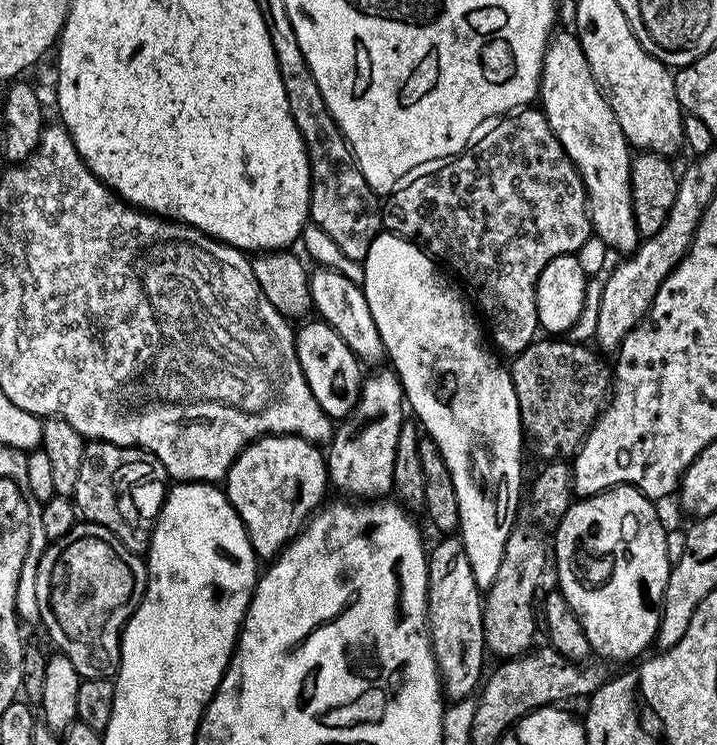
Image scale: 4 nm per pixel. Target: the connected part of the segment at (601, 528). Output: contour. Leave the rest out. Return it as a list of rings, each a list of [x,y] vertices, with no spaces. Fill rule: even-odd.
[[[618,484],[614,488],[608,488],[604,492],[598,492],[594,496],[585,496],[577,499],[572,507],[568,509],[568,513],[561,518],[559,526],[554,529],[556,536],[556,548],[554,544],[554,568],[556,564],[556,580],[558,590],[566,598],[566,602],[570,602],[570,606],[574,610],[574,614],[578,614],[578,622],[582,622],[582,630],[586,630],[586,638],[590,642],[592,652],[597,657],[603,658],[605,661],[612,660],[632,660],[643,657],[644,652],[656,639],[656,632],[660,629],[660,613],[664,603],[664,591],[666,590],[666,582],[670,565],[666,556],[666,532],[662,528],[662,522],[659,521],[656,513],[656,505],[649,500],[644,493],[632,487],[631,484]]]

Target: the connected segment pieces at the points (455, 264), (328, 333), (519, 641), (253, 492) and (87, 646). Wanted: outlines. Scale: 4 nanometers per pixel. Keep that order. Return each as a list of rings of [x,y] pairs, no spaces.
[[[525,106],[511,114],[505,115],[503,118],[497,119],[488,130],[489,132],[485,136],[477,135],[463,152],[451,157],[447,162],[423,165],[422,170],[417,171],[411,178],[405,179],[393,192],[387,193],[382,200],[382,224],[393,236],[400,236],[403,240],[411,240],[419,248],[423,248],[433,260],[441,265],[449,264],[457,272],[455,275],[461,281],[464,279],[468,283],[469,289],[467,288],[467,291],[469,293],[472,291],[476,295],[477,301],[475,300],[475,303],[478,305],[478,308],[478,303],[480,303],[481,309],[479,308],[479,311],[482,313],[482,316],[482,311],[484,311],[485,317],[483,316],[483,319],[486,321],[486,328],[490,333],[491,343],[501,353],[515,354],[526,350],[526,346],[537,339],[536,283],[546,266],[546,262],[550,262],[559,256],[571,256],[579,253],[581,251],[579,248],[587,242],[588,236],[590,240],[593,231],[592,223],[588,217],[588,195],[584,189],[582,178],[578,174],[574,162],[570,162],[566,150],[562,150],[558,138],[550,130],[548,120],[539,107]]]
[[[312,318],[304,323],[299,325],[301,328],[295,329],[296,353],[302,366],[302,374],[306,374],[310,394],[318,398],[318,406],[322,406],[322,410],[332,417],[333,421],[339,422],[349,416],[360,401],[361,361],[356,359],[350,346],[346,346],[346,342],[342,342],[342,338],[338,338],[338,334],[334,334],[332,327],[323,320]]]
[[[517,522],[512,525],[510,538],[506,538],[506,550],[502,554],[502,566],[498,566],[498,574],[484,596],[484,643],[487,651],[496,655],[496,658],[511,658],[521,656],[533,647],[532,639],[538,628],[538,608],[532,603],[536,600],[536,587],[544,576],[544,567],[550,564],[550,548],[544,545],[541,529],[535,523],[523,524]]]
[[[287,434],[282,436],[262,436],[260,439],[252,441],[252,443],[248,444],[240,451],[238,458],[234,461],[234,463],[232,463],[230,470],[228,471],[226,477],[226,485],[227,484],[228,488],[226,487],[226,495],[228,501],[230,501],[230,503],[234,506],[236,513],[238,513],[242,518],[244,528],[247,530],[248,537],[252,543],[252,549],[256,551],[256,555],[261,561],[268,562],[279,556],[280,551],[284,549],[284,547],[288,545],[298,533],[300,533],[301,528],[304,527],[309,517],[311,517],[313,513],[315,513],[317,509],[325,503],[326,497],[324,497],[324,491],[329,491],[330,488],[330,481],[328,478],[328,461],[325,453],[321,451],[317,445],[313,444],[310,440],[303,440],[301,436],[289,436]]]
[[[77,522],[65,536],[49,543],[46,554],[42,554],[42,562],[38,562],[36,593],[39,623],[44,624],[49,638],[56,643],[55,651],[70,658],[70,662],[74,662],[74,670],[78,670],[83,679],[112,680],[120,670],[120,635],[142,602],[147,585],[148,569],[137,553],[129,550],[101,524]]]

